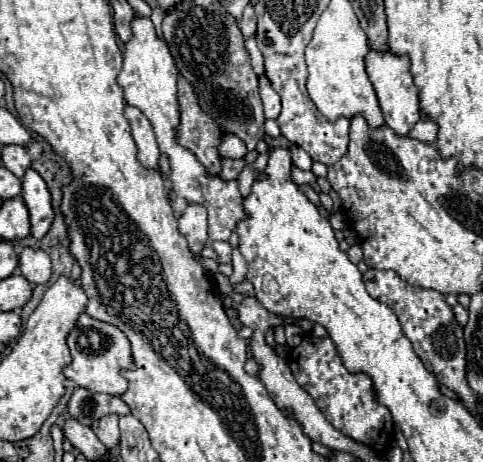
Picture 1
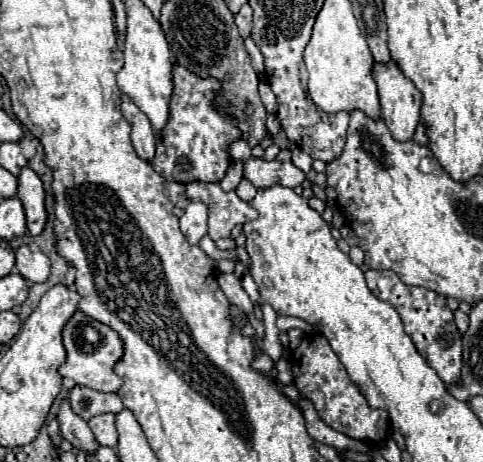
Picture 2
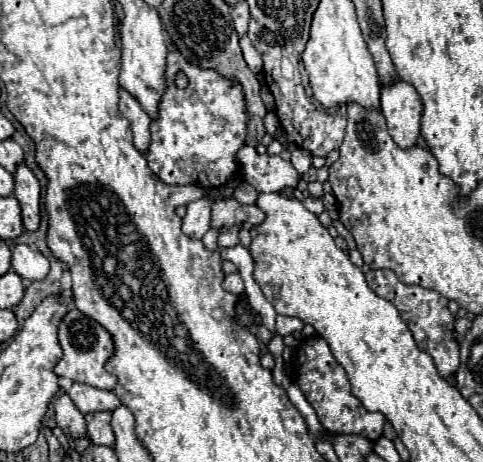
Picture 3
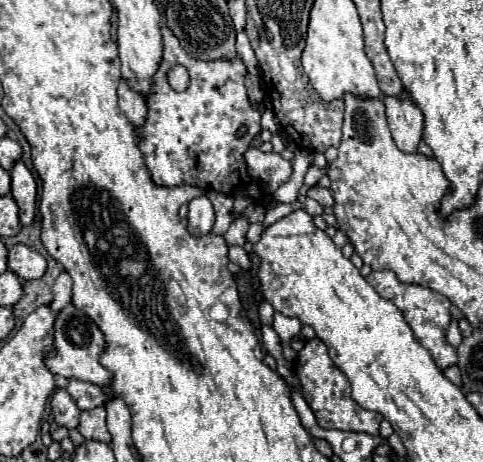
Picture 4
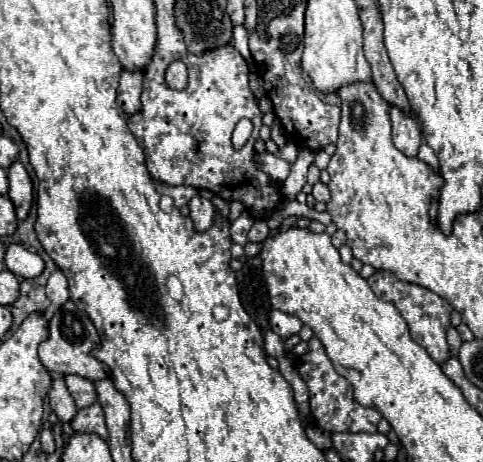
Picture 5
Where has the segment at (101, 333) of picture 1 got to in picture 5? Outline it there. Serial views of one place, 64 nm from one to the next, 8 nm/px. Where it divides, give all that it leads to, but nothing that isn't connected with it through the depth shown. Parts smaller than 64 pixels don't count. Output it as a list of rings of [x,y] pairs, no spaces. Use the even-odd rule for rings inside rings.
[[[68,300],[66,304],[62,304],[58,308],[58,312],[48,322],[48,338],[44,342],[40,342],[38,356],[40,356],[40,362],[44,364],[44,368],[50,372],[64,374],[64,376],[78,374],[88,380],[100,380],[100,378],[108,376],[108,368],[100,360],[96,360],[94,356],[88,354],[98,344],[100,344],[100,338],[98,338],[98,332],[94,328],[92,320],[84,312],[80,312],[72,300]]]

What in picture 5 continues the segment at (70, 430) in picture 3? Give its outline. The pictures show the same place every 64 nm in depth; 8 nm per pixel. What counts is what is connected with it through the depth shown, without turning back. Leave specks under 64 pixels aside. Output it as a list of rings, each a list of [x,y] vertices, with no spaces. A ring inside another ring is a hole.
[[[54,378],[50,394],[48,394],[48,400],[50,400],[52,410],[58,414],[60,422],[70,422],[72,416],[76,414],[74,400],[72,400],[66,384],[64,384],[64,378]]]

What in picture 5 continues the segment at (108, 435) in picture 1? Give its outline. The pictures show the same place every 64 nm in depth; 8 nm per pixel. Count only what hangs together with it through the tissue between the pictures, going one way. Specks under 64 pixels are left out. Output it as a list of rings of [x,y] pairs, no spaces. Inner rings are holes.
[[[98,402],[78,410],[74,420],[70,422],[70,426],[76,432],[94,432],[94,434],[98,434],[104,440],[108,438],[108,430],[106,430],[106,422],[104,422],[104,412],[102,412]]]

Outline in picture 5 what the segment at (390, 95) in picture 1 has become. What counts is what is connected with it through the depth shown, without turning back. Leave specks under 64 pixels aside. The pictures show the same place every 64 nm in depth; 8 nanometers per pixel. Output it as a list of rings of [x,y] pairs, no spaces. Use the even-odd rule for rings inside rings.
[[[390,106],[390,120],[392,120],[392,136],[394,136],[394,146],[404,152],[406,156],[414,158],[418,154],[418,148],[422,144],[422,134],[420,134],[420,124],[414,116],[404,116],[398,108]]]

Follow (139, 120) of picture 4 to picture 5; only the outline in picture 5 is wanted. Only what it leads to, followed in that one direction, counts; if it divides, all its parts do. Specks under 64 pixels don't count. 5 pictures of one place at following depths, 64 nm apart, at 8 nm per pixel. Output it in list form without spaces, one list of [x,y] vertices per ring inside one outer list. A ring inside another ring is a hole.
[[[122,70],[118,86],[118,104],[126,114],[140,110],[140,92],[142,92],[142,72],[140,70]]]

